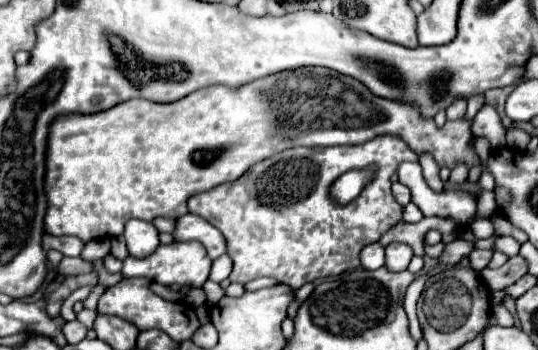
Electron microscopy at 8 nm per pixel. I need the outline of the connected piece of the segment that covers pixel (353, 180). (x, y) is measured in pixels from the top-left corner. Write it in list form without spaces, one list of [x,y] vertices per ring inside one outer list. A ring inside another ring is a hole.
[[[352,170],[342,174],[332,186],[330,186],[330,198],[336,204],[348,204],[350,200],[354,200],[360,190],[364,188],[364,184],[372,178],[372,170]]]

